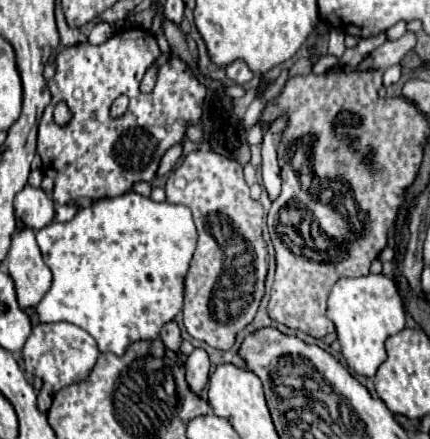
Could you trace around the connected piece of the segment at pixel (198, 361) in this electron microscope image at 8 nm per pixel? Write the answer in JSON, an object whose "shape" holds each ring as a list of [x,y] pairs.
{"shape":[[[195,349],[185,363],[185,379],[193,393],[201,393],[209,379],[209,357],[203,349]]]}

